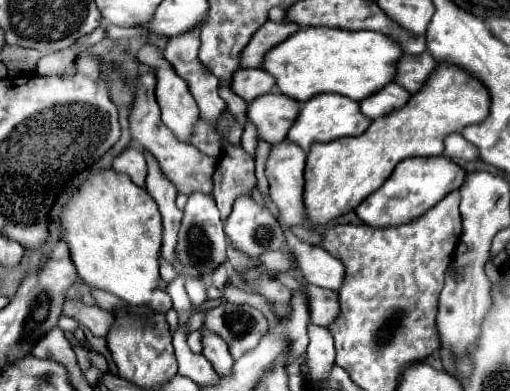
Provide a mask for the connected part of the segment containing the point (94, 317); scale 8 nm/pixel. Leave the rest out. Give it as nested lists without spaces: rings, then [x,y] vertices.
[[[68,298],[64,302],[62,314],[68,318],[74,318],[80,326],[84,324],[94,336],[106,336],[110,330],[110,324],[112,324],[110,312],[106,312],[98,306],[88,306],[88,304],[84,304],[80,300],[72,300],[72,298]]]

